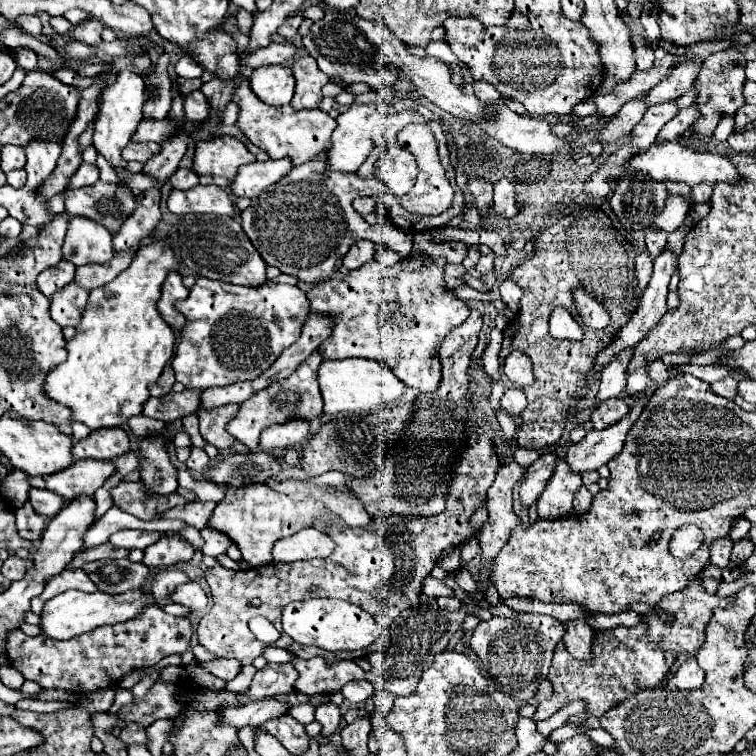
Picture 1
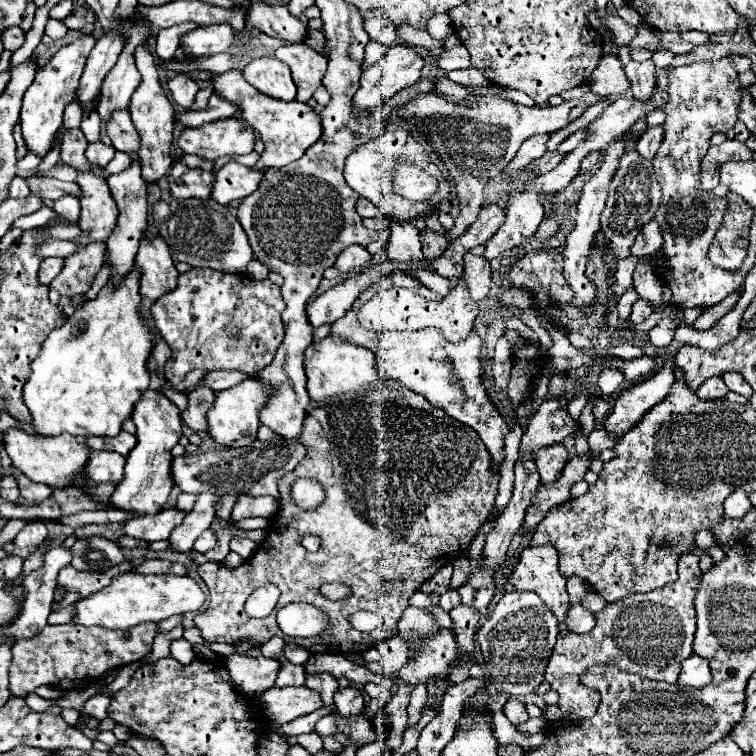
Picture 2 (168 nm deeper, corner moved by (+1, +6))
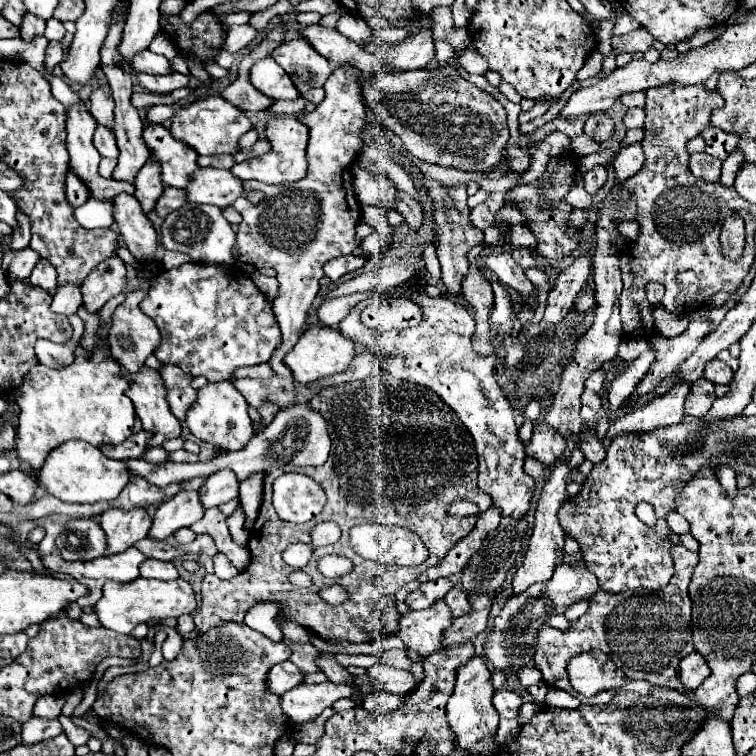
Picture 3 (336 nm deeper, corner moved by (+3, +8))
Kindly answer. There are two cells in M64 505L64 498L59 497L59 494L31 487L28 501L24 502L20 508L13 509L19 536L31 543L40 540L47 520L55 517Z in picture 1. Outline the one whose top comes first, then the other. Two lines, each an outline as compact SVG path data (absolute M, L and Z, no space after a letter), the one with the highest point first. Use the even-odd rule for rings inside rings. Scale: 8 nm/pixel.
M35 487L29 489L28 501L33 510L40 516L46 517L47 520L55 517L65 505L64 498L59 497L59 494Z
M29 501L24 502L20 508L13 509L16 517L16 527L21 538L30 541L40 540L46 527L46 517L40 516L31 507Z

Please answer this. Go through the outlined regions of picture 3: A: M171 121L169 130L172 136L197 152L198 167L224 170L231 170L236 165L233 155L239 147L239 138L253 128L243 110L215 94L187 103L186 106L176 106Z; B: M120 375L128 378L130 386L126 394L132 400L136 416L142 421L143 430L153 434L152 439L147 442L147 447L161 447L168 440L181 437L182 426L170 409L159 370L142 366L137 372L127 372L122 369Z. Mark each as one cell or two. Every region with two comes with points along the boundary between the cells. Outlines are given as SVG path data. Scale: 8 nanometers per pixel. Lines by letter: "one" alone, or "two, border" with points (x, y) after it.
A: two, border (198, 155), (215, 153), (230, 153), (232, 155)
B: one

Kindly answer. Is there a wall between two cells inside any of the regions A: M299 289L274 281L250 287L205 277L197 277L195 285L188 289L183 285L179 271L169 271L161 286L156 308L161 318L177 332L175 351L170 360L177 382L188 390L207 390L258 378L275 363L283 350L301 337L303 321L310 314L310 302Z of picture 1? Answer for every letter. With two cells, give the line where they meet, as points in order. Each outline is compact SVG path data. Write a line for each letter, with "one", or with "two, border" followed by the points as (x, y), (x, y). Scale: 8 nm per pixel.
A: two, border (189, 289), (188, 294), (175, 304), (176, 310), (185, 321), (177, 332)

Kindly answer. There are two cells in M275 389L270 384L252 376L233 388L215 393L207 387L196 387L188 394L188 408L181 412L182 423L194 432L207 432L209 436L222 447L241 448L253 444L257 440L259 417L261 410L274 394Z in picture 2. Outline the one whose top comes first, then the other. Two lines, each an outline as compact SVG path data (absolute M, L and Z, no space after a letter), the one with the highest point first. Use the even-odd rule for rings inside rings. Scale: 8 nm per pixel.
M252 376L246 378L243 382L233 388L216 393L214 405L208 411L207 422L209 436L222 447L241 448L253 444L257 440L258 426L260 426L259 417L261 410L266 407L266 403L274 394L275 389L270 384Z
M196 387L188 394L188 408L181 412L182 423L194 432L207 432L207 414L216 400L216 393L207 387Z

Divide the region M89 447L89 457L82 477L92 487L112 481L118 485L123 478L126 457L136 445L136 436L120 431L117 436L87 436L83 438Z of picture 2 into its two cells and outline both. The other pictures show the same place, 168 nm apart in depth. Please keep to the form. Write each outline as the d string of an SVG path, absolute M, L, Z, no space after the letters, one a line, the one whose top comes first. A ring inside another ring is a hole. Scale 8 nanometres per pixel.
M120 431L117 436L87 436L83 438L89 449L117 452L122 456L127 456L130 450L136 445L136 436Z
M89 449L82 477L92 487L107 481L118 485L119 480L123 478L125 462L126 457L117 452Z

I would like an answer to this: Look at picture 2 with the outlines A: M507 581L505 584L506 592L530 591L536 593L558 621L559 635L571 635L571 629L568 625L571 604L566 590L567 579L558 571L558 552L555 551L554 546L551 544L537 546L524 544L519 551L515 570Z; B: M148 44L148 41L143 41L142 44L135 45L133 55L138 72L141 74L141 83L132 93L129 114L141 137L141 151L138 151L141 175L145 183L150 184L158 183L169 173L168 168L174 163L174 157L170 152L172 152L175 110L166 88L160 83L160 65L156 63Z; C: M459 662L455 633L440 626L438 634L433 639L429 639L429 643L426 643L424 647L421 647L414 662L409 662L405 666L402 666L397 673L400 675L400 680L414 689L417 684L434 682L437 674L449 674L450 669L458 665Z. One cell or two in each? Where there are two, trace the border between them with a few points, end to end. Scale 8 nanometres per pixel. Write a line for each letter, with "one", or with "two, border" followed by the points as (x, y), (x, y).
A: one
B: one
C: one

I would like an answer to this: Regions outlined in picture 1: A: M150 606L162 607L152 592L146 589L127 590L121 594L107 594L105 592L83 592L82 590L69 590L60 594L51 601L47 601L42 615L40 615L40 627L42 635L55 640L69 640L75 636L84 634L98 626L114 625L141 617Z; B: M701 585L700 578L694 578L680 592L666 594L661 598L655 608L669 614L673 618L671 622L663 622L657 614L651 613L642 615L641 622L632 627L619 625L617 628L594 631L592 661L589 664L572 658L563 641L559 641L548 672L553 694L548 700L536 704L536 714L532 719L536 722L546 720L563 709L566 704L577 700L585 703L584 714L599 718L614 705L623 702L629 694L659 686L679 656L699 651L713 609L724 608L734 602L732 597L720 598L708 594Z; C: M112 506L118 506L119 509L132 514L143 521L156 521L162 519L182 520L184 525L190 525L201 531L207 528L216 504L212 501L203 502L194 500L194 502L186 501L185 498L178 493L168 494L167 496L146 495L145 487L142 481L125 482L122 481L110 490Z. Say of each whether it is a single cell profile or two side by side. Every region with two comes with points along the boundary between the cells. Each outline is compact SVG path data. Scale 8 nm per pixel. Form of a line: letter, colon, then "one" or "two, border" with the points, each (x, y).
A: one
B: one
C: two, border (186, 502), (170, 507), (160, 517)

